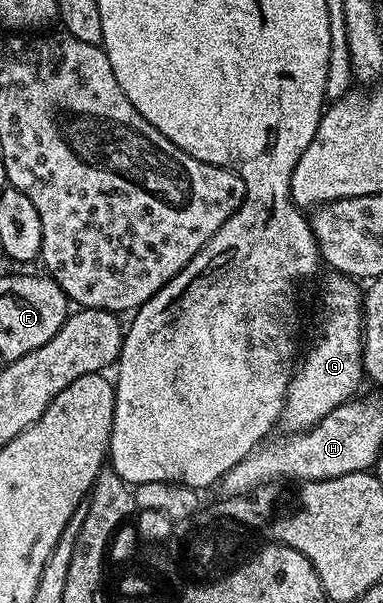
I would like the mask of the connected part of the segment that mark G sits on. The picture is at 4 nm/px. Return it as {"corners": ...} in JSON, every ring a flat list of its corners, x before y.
{"corners":[[338,273,328,274,328,279,323,283,323,312,319,315,319,332,315,335,315,340,311,343,311,348,307,351,307,356,302,356,301,362,298,364,297,370,291,377,291,384,287,390,287,400,283,406,283,413,281,416,282,426,287,426,286,430,291,433,298,433,300,431,306,431,308,427,313,427,315,424,320,423,323,418,329,413,333,413,333,409,337,409,343,403,348,402,356,394,355,391,359,387,359,382,364,382,365,372,363,369,363,296,364,292,361,290,360,284,356,280,341,275]]}

